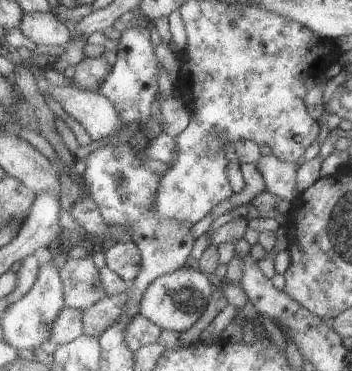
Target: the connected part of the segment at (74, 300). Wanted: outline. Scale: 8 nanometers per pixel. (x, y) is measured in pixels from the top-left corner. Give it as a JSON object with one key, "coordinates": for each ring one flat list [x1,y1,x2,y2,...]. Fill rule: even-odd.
{"coordinates":[[92,255,79,259,68,258,60,272,66,305,70,308,86,310,109,297]]}

